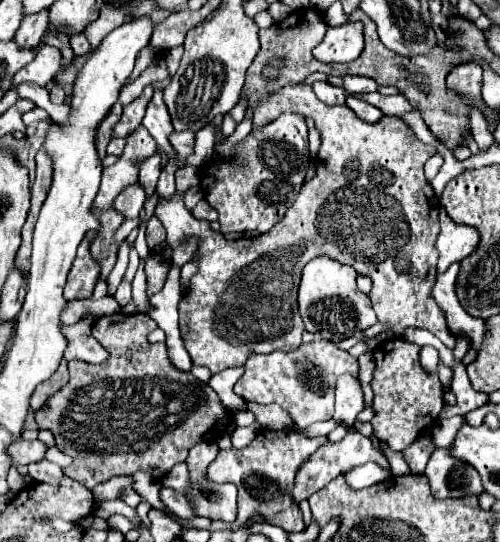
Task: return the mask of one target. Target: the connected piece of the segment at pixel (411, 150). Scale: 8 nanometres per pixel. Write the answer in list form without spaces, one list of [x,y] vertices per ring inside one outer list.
[[[288,85],[266,99],[260,99],[254,107],[254,127],[266,125],[282,113],[292,112],[313,119],[316,129],[322,133],[322,145],[318,151],[316,175],[306,181],[286,217],[270,229],[270,233],[252,237],[248,243],[228,243],[222,233],[210,229],[208,221],[198,221],[186,209],[184,196],[160,197],[156,205],[156,217],[166,229],[168,245],[178,245],[186,235],[200,239],[198,247],[198,273],[190,279],[188,291],[178,303],[180,313],[180,337],[192,359],[192,365],[204,365],[210,373],[224,371],[228,367],[244,365],[250,353],[270,351],[294,351],[300,347],[304,323],[298,313],[298,285],[302,267],[318,257],[328,255],[336,261],[352,265],[358,273],[372,279],[370,301],[380,323],[388,329],[380,331],[380,339],[402,337],[404,329],[420,327],[434,333],[448,349],[454,349],[456,337],[446,325],[442,309],[432,297],[432,285],[436,281],[436,237],[440,233],[438,199],[424,177],[424,163],[434,155],[434,147],[416,139],[406,123],[396,115],[384,115],[378,123],[366,123],[356,117],[346,105],[328,107],[314,95],[310,85]]]

